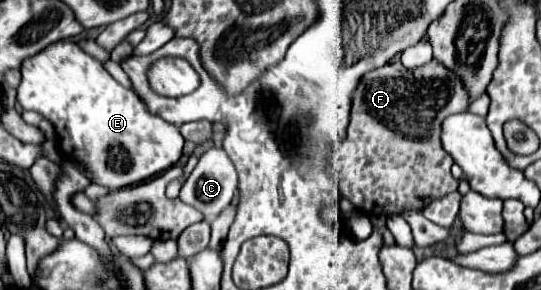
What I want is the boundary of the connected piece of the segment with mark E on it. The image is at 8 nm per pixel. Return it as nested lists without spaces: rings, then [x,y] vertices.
[[[73,41],[51,43],[51,45],[45,47],[41,53],[37,53],[37,55],[25,59],[25,63],[21,65],[21,83],[19,83],[19,87],[17,87],[17,103],[19,103],[19,107],[21,107],[23,111],[37,111],[37,113],[41,113],[41,115],[55,127],[57,147],[59,147],[61,155],[67,157],[67,159],[71,159],[71,161],[75,161],[77,165],[83,165],[83,167],[93,175],[93,177],[91,177],[91,183],[103,185],[103,187],[107,187],[109,191],[117,191],[117,189],[121,189],[121,187],[129,187],[129,185],[141,183],[141,181],[145,181],[145,179],[149,179],[149,177],[153,177],[153,175],[157,175],[157,173],[169,169],[171,165],[175,165],[175,163],[179,161],[181,151],[183,151],[183,137],[181,137],[179,129],[177,129],[175,125],[169,125],[169,123],[163,121],[161,117],[151,115],[149,109],[147,109],[145,103],[137,97],[135,91],[125,89],[123,85],[119,85],[119,83],[107,73],[107,69],[103,67],[101,61],[97,61],[95,57],[91,57],[89,53],[85,53],[85,51],[83,51],[77,43],[73,43]]]

